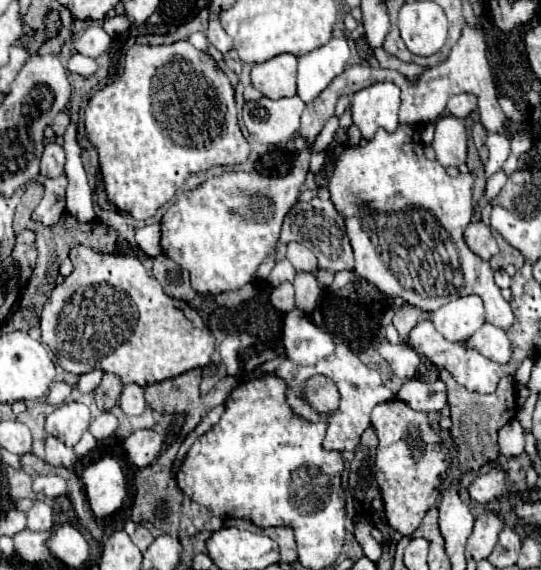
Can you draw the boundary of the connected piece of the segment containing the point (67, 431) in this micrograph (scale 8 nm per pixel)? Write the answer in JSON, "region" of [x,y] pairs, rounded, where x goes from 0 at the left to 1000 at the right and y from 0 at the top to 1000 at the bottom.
{"region":[[[144,705],[118,709],[85,733],[89,761],[115,772],[122,782],[140,782],[163,744],[166,744],[166,719]]]}

